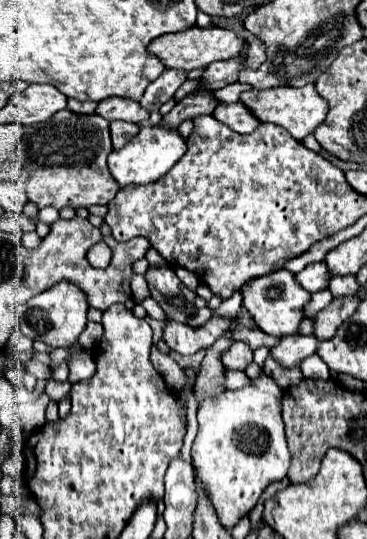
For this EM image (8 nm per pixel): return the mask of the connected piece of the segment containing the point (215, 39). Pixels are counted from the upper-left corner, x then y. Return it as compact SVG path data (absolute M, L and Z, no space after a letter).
M198 26L178 32L178 34L164 34L158 36L150 46L148 52L158 56L158 60L162 60L164 68L176 68L176 70L194 70L194 68L206 68L206 64L218 62L218 60L232 60L238 58L240 52L244 48L244 40L236 36L236 32L232 30L224 30L224 28L206 28L200 30Z

